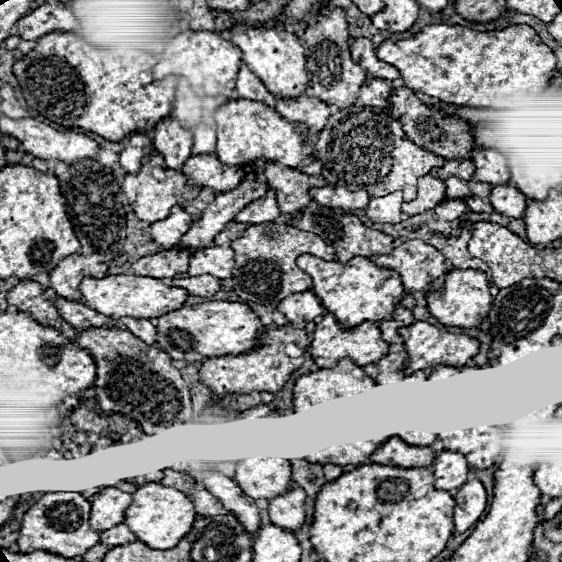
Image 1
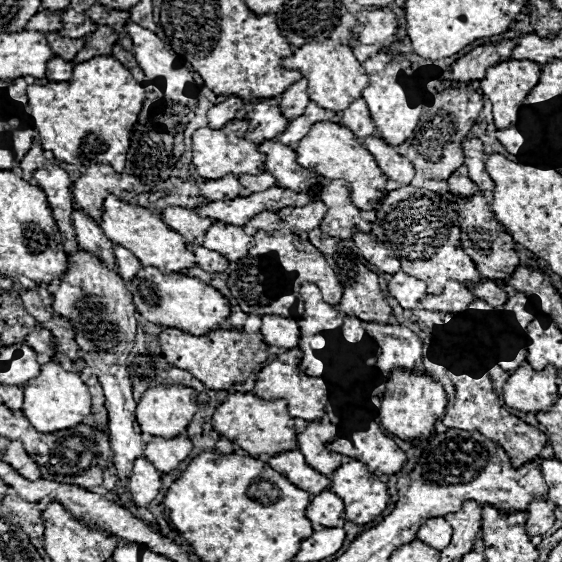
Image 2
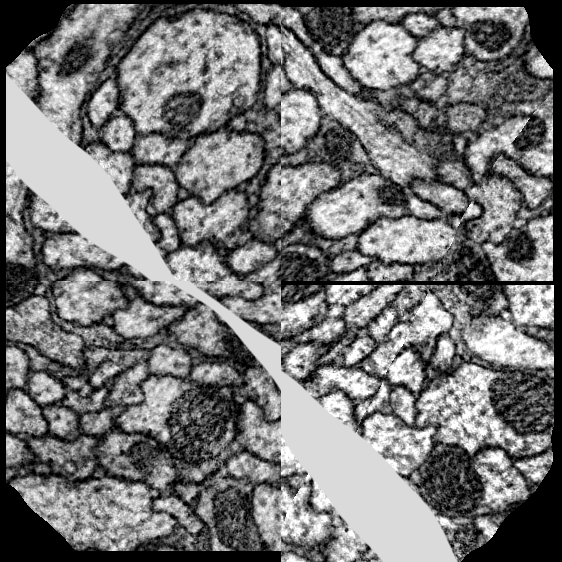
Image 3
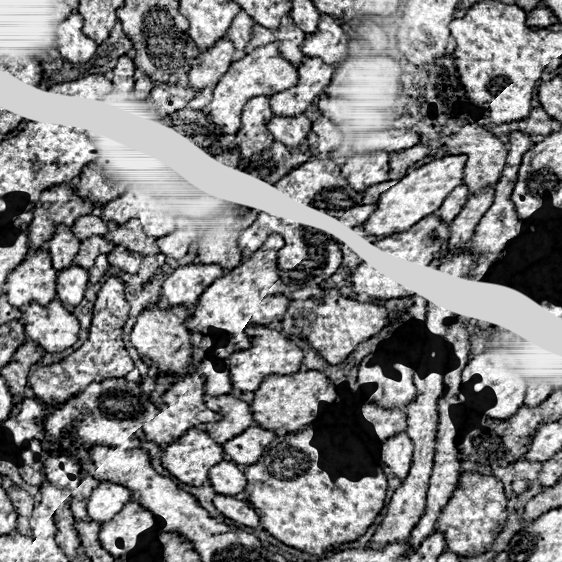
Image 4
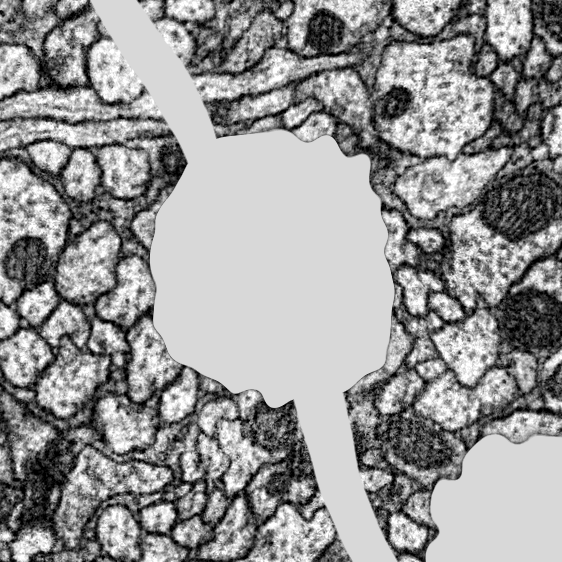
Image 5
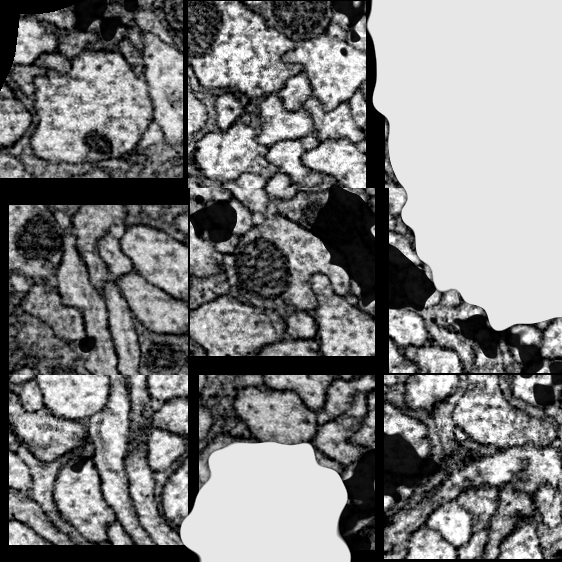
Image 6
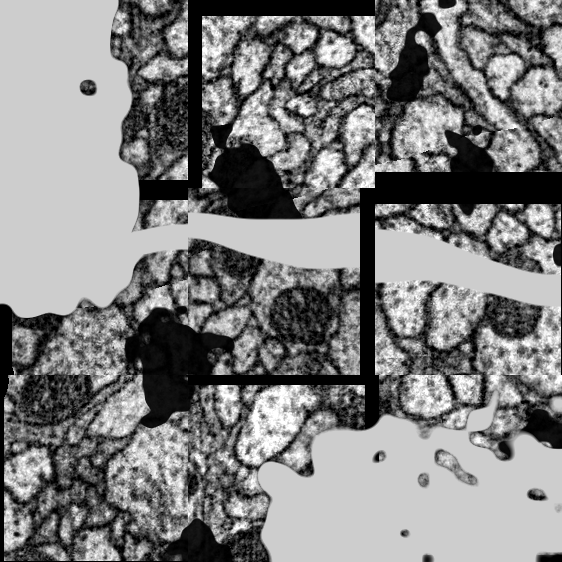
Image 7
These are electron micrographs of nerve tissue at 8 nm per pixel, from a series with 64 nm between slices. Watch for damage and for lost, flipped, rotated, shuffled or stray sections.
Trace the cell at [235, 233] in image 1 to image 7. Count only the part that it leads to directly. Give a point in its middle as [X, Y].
[204, 289]

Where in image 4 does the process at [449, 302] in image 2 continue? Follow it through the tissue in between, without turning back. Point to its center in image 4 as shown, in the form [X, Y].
[130, 235]

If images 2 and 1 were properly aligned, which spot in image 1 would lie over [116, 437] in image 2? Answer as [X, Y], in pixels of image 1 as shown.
[234, 515]

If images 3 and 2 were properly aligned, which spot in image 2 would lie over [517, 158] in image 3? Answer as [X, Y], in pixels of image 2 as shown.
[52, 220]

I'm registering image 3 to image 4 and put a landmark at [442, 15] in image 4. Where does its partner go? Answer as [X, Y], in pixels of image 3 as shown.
[513, 337]

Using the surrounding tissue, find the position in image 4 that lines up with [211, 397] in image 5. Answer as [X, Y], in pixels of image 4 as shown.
[194, 246]

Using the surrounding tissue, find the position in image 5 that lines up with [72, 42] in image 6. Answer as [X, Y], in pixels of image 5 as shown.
[505, 80]

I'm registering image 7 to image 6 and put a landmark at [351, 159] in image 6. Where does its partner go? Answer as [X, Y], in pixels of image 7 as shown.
[159, 215]

